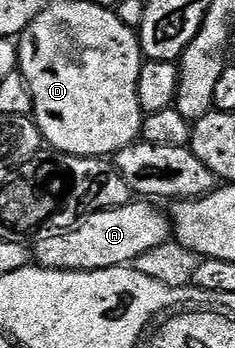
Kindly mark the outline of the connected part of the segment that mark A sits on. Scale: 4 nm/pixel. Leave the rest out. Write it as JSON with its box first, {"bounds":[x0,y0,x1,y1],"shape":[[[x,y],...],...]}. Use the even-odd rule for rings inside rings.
{"bounds":[34,200,170,270],"shape":[[[133,200],[125,206],[99,210],[80,219],[71,230],[45,234],[34,242],[35,265],[45,270],[105,270],[135,263],[142,252],[169,241],[170,226],[148,200]]]}

